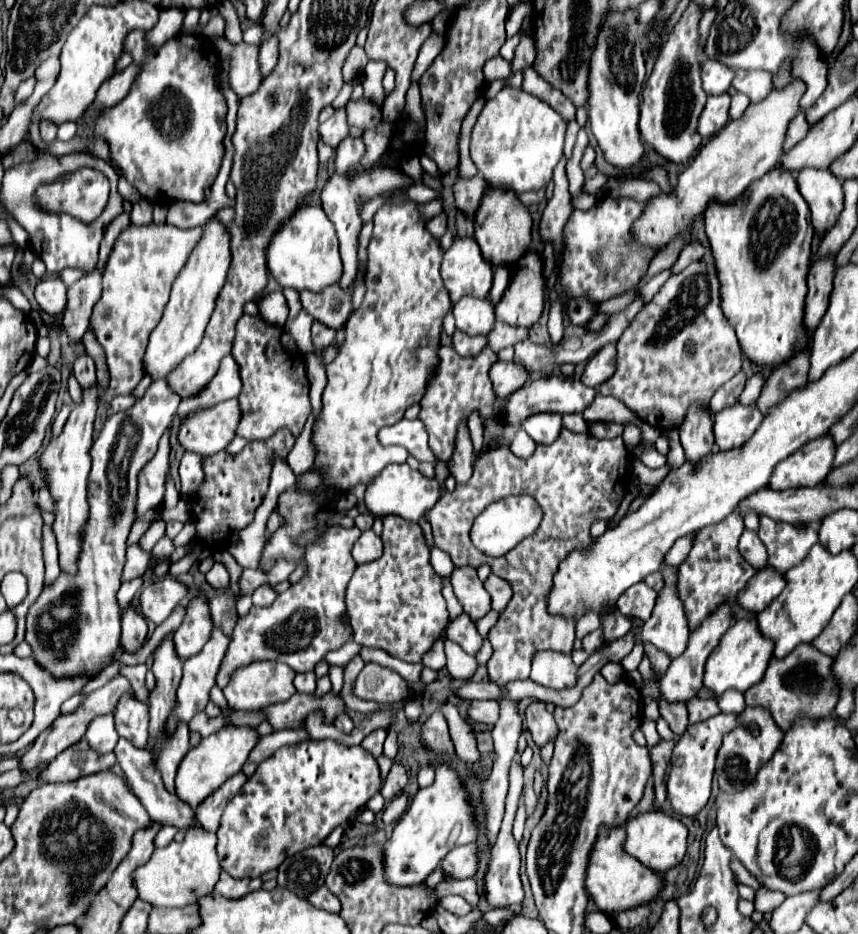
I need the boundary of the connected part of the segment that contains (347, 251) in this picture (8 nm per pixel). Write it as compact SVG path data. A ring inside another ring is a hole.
M375 169L367 175L361 175L361 177L355 177L353 181L349 181L345 175L331 175L327 179L327 183L323 185L321 189L321 195L319 195L319 201L321 201L321 207L325 211L325 215L331 219L331 223L335 225L335 231L337 231L337 239L339 239L339 253L341 253L341 259L343 259L343 277L341 277L341 285L343 287L349 287L351 281L355 279L355 271L357 271L357 245L359 245L359 233L361 233L361 227L363 227L363 219L361 219L361 207L373 199L373 197L379 197L381 193L391 193L391 191L407 191L415 181L405 175L405 173L399 173L395 169Z

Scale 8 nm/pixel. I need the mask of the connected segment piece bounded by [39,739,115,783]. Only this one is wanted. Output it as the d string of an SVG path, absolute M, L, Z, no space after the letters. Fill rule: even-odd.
M81 739L79 743L71 745L59 757L55 757L47 769L39 775L39 779L47 783L65 783L71 779L81 779L81 775L93 775L97 771L107 771L115 765L115 755L105 753L97 755L89 749L87 741Z

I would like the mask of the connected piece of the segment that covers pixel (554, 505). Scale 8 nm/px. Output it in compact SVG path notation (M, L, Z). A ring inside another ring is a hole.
M563 429L559 439L551 445L537 445L535 453L529 459L517 459L509 447L497 447L491 451L485 451L475 459L475 471L473 477L467 485L457 485L453 493L447 493L445 497L439 499L439 503L429 511L427 519L433 527L433 537L435 545L445 551L455 567L481 567L489 565L491 571L503 579L507 579L513 587L513 599L509 605L501 611L501 617L497 625L489 633L489 641L493 645L493 657L487 663L489 671L489 681L495 683L497 687L505 687L507 683L515 679L529 679L531 671L531 659L539 651L559 651L559 653L571 653L573 651L573 641L575 641L575 625L577 621L573 617L561 617L561 615L551 615L547 611L547 595L551 593L551 581L553 575L559 571L561 561L575 551L575 547L583 547L583 543L591 543L589 527L593 521L599 519L611 519L625 495L623 483L627 479L629 471L629 459L627 459L627 449L623 445L623 439L597 439L591 435L579 435L571 433L569 429ZM519 493L529 493L533 495L541 509L543 509L543 521L541 527L533 537L523 539L511 553L503 557L487 557L481 551L475 549L475 545L469 539L469 529L473 525L473 519L493 501L503 499L505 495L519 495Z

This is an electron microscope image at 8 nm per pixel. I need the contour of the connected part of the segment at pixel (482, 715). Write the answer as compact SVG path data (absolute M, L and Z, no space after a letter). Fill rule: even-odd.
M471 701L467 715L475 723L493 725L499 717L499 703L497 701Z

